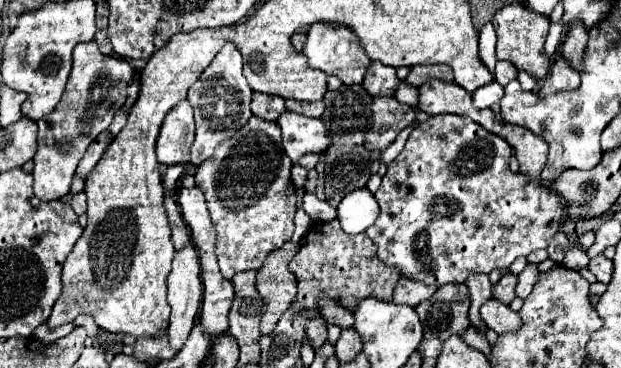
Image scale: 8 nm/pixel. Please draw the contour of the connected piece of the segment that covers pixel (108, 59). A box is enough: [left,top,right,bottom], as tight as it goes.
[33,41,133,201]

